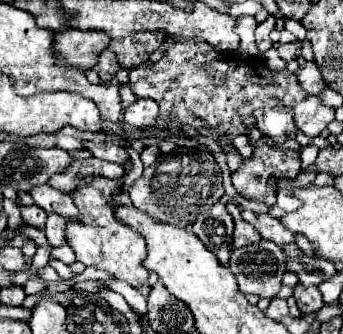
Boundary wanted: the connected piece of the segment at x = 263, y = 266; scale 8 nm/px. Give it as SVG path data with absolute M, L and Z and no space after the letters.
M262 239L258 243L236 249L228 267L244 293L256 293L260 297L274 299L282 285L286 257L276 243Z

